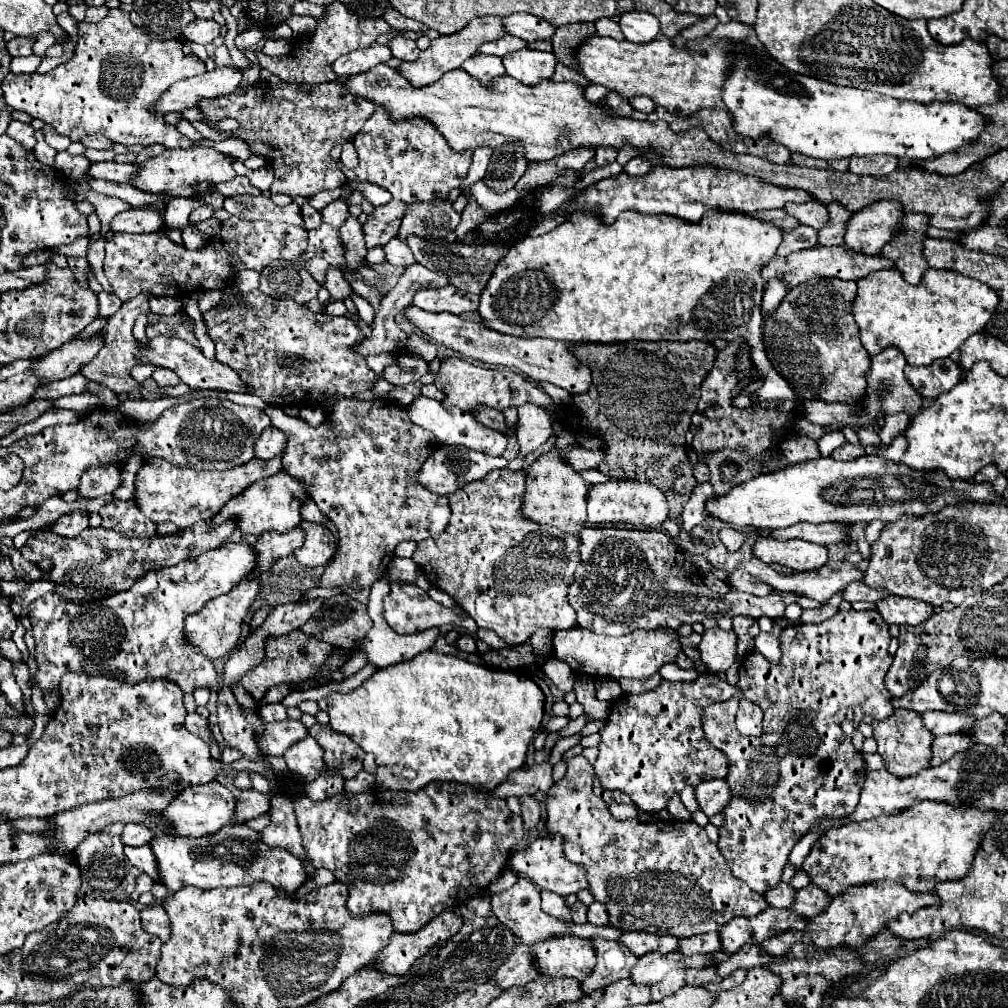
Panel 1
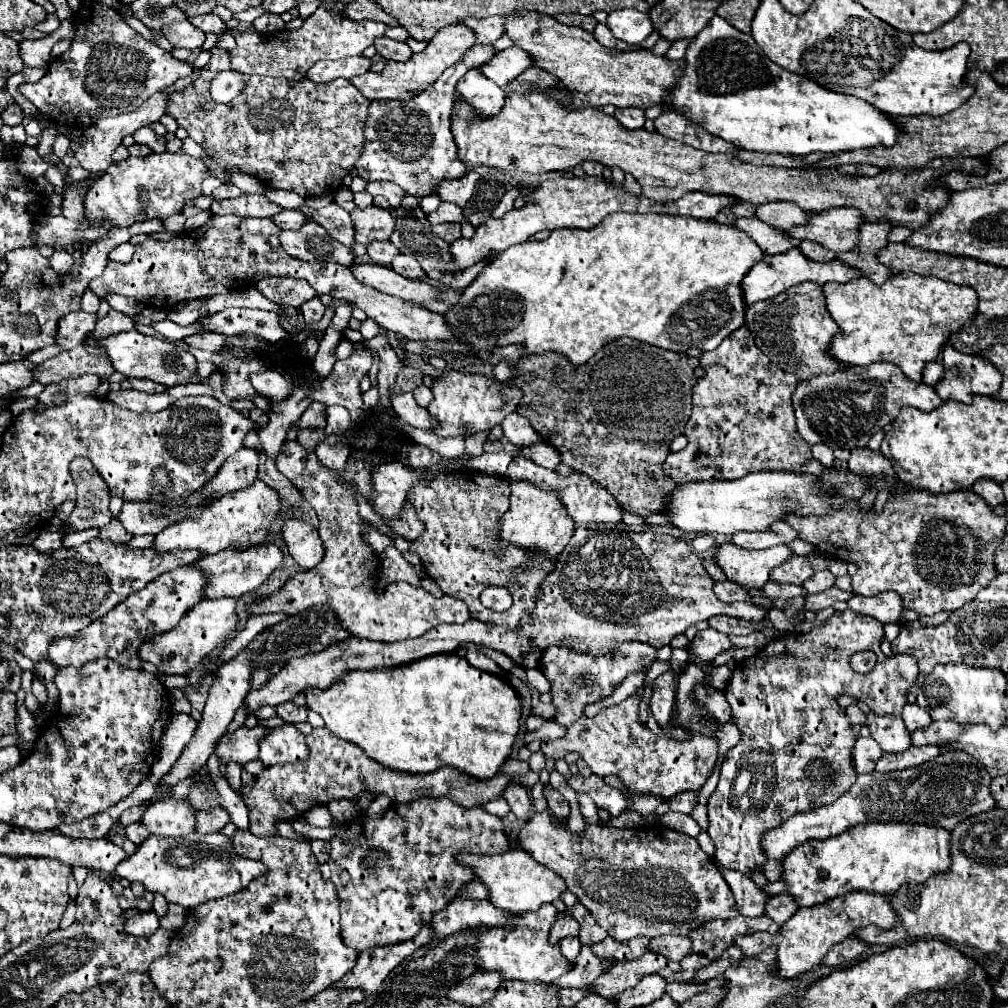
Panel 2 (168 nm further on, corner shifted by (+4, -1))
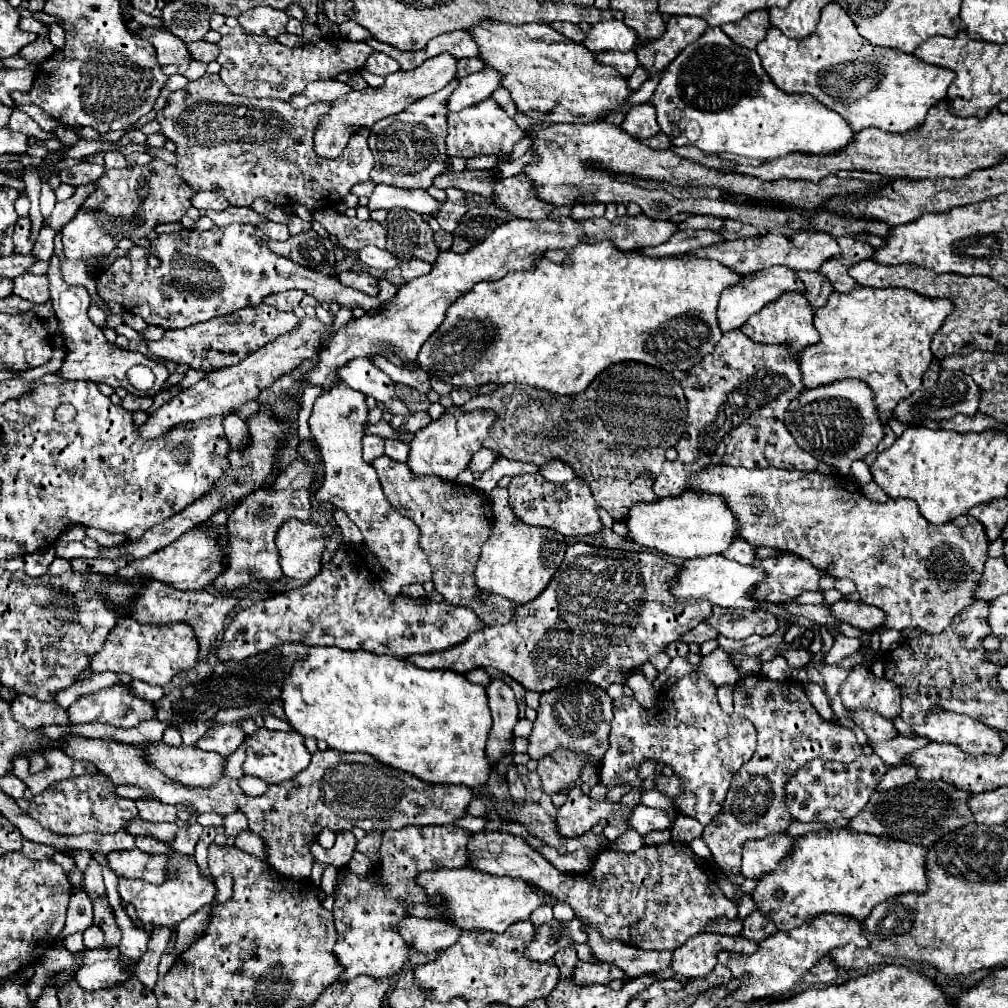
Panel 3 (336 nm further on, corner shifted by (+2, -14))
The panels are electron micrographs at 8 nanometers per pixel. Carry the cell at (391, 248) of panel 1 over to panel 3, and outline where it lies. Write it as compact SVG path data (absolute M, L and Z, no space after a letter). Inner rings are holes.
M376 246L362 248L358 252L358 256L360 256L360 262L370 266L370 268L378 268L378 270L384 270L384 272L396 268L396 258L388 250L380 250Z

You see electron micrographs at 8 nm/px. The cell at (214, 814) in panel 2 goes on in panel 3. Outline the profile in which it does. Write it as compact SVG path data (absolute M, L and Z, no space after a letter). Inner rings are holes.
M180 826L176 840L170 844L170 848L182 854L192 854L196 848L196 842L198 842L198 836L192 832L192 826Z

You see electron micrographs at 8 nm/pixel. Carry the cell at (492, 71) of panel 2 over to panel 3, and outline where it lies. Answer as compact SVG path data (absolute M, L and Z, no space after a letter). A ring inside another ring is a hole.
M484 68L476 74L460 78L460 86L448 98L448 110L458 112L460 108L468 108L492 96L494 90L500 88L500 72L494 68Z

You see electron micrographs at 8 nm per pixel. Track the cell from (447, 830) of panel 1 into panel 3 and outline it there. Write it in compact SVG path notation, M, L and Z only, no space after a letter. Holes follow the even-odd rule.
M454 824L384 830L380 862L372 868L370 880L350 872L348 866L340 868L344 878L336 884L332 914L338 930L334 954L346 970L340 976L342 982L352 980L360 974L372 978L390 978L402 970L402 966L410 958L412 946L400 936L396 924L410 916L406 910L406 906L410 904L434 906L434 896L424 894L424 888L416 884L416 876L434 868L468 866L472 860L472 854L468 850L470 836L472 832Z

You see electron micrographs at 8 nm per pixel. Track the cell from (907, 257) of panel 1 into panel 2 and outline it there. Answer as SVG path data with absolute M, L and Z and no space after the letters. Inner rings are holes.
M862 223L858 227L858 245L848 253L840 253L838 261L858 269L862 277L868 277L872 283L884 283L892 273L876 261L876 253L888 245L890 229L892 225L886 223Z

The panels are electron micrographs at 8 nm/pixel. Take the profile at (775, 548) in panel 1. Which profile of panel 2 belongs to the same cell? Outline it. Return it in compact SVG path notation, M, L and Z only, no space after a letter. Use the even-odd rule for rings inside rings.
M722 543L714 551L712 559L728 581L748 589L762 589L768 583L772 567L782 565L790 555L792 551L786 545L770 547L764 551L742 551L732 543Z

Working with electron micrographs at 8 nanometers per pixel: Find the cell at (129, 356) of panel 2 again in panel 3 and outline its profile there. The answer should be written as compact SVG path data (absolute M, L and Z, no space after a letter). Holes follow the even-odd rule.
M56 256L50 258L50 268L48 268L48 280L50 280L50 296L52 296L52 304L54 304L54 312L60 320L60 332L64 334L64 340L66 340L66 350L68 350L68 356L62 364L62 368L58 370L60 376L64 376L66 380L92 380L92 382L104 382L104 384L110 384L114 388L118 386L124 386L130 394L148 394L148 396L154 396L158 394L162 388L164 388L164 382L156 382L152 390L148 392L140 392L130 386L128 378L126 378L126 372L130 366L134 364L143 364L149 368L153 368L157 365L157 362L140 354L140 352L130 352L130 350L124 350L124 348L118 348L114 344L110 344L102 330L92 324L92 320L86 316L86 310L90 306L90 296L88 296L88 290L80 288L80 286L68 286L62 276L60 276L60 260Z

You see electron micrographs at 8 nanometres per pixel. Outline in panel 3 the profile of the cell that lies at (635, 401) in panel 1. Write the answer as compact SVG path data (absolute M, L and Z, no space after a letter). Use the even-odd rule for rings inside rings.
M620 362L606 368L584 392L576 396L552 396L542 388L504 384L492 394L472 396L472 400L462 408L484 408L496 412L498 420L490 428L490 436L484 442L484 446L496 454L520 462L532 462L536 466L546 466L552 460L568 464L574 474L592 488L598 506L604 508L616 522L624 522L624 516L628 516L628 508L632 508L632 504L658 500L652 490L654 478L660 474L660 468L666 462L666 450L676 446L680 436L686 432L688 420L688 400L680 388L680 382L660 368L636 362Z

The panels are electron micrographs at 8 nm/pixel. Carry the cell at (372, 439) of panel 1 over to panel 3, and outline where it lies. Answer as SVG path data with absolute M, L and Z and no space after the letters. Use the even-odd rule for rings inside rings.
M340 544L340 548L332 554L332 558L322 566L320 574L306 586L294 588L284 594L276 594L268 600L256 602L254 606L238 612L222 638L222 646L216 650L218 658L222 662L244 660L252 654L266 652L268 648L284 642L304 642L310 646L338 646L344 650L362 648L374 654L392 654L396 658L404 658L412 654L446 650L466 640L472 632L484 628L482 620L470 608L460 608L446 602L434 602L428 598L396 596L390 599L384 593L379 580L370 579L368 570L361 570L363 568L358 565L354 566L353 560L351 563L350 560L344 560L344 544Z

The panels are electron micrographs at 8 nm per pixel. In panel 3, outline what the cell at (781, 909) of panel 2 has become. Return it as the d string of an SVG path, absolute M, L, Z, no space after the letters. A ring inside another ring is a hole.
M752 912L746 916L744 920L744 930L742 934L748 940L766 940L768 936L772 936L772 932L778 932L776 924L772 924L772 920L768 920L768 916L764 916L762 912Z

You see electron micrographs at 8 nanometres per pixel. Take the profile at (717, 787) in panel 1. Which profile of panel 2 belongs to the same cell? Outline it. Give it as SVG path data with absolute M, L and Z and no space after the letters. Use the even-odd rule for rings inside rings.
M686 791L686 793L678 793L670 799L666 799L666 803L670 805L670 811L678 811L678 813L690 813L696 805L698 793L696 791Z

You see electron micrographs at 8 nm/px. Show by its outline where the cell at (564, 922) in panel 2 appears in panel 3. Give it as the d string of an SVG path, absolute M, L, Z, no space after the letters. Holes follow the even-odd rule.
M568 946L568 948L558 950L558 952L554 954L554 962L556 962L556 966L560 968L562 978L564 978L564 976L570 976L570 972L574 970L572 966L576 966L576 962L578 962L578 956L576 956L574 946Z

